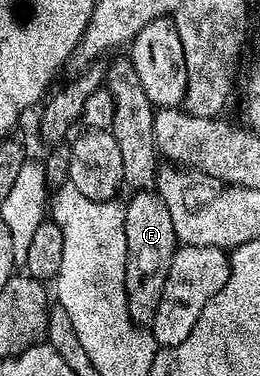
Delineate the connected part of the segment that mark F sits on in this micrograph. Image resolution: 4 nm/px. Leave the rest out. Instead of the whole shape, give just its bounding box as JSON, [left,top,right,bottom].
[124,192,178,327]

